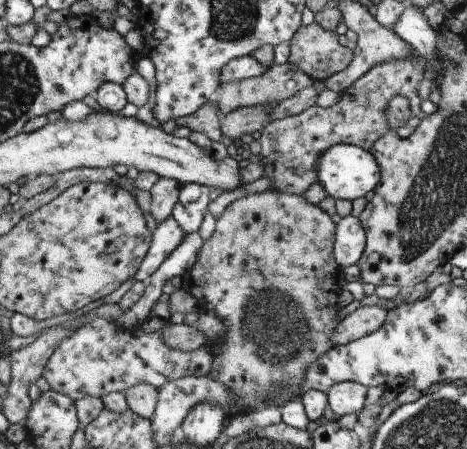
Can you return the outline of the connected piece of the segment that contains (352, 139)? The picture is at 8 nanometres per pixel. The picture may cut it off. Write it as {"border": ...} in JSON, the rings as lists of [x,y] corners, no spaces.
{"border":[[[414,53],[403,59],[392,59],[370,67],[364,76],[347,88],[341,100],[328,108],[314,105],[299,115],[276,119],[260,133],[261,151],[259,158],[264,166],[262,176],[274,180],[272,190],[302,195],[317,177],[319,158],[334,145],[358,145],[371,150],[375,142],[391,128],[387,119],[387,110],[396,96],[409,98],[410,118],[397,131],[402,138],[411,137],[427,117],[422,110],[422,98],[418,94],[420,82],[426,78],[427,58]]]}

